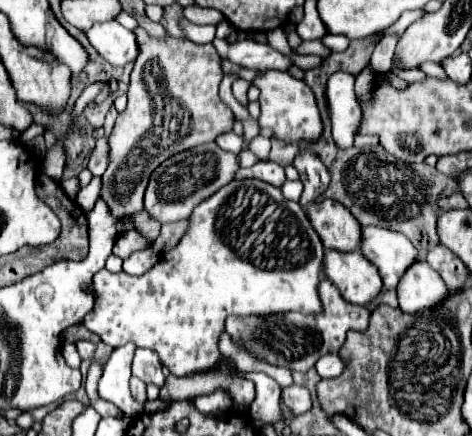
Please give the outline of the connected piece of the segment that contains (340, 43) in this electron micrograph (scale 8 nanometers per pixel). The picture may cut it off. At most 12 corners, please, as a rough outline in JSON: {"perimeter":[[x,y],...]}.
{"perimeter":[[328,35],[322,39],[332,51],[344,51],[350,43],[346,35]]}

